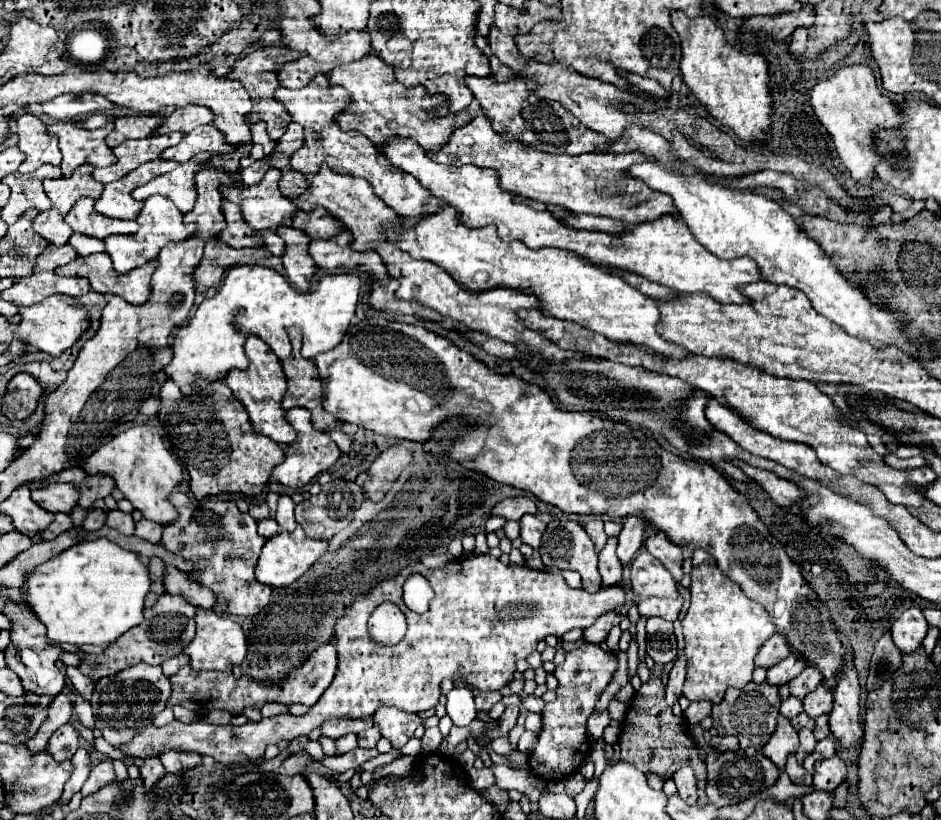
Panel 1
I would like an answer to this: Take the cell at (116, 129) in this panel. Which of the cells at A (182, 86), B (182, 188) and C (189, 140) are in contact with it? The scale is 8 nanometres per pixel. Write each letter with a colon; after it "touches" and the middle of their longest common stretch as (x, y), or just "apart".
A: touches (146, 113)
B: apart
C: apart

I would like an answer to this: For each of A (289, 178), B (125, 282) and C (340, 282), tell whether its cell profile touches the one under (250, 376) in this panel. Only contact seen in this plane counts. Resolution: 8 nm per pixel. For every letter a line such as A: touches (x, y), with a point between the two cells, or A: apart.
A: apart
B: apart
C: touches (246, 353)

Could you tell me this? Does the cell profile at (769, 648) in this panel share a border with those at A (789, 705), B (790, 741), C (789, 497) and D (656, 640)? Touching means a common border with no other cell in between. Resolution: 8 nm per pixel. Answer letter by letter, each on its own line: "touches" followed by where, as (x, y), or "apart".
A: apart
B: apart
C: apart
D: apart

